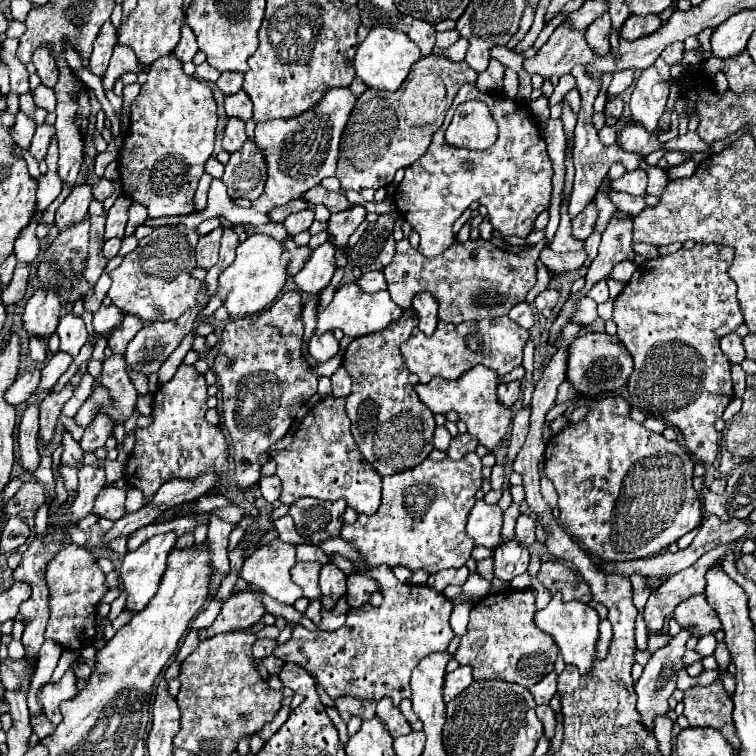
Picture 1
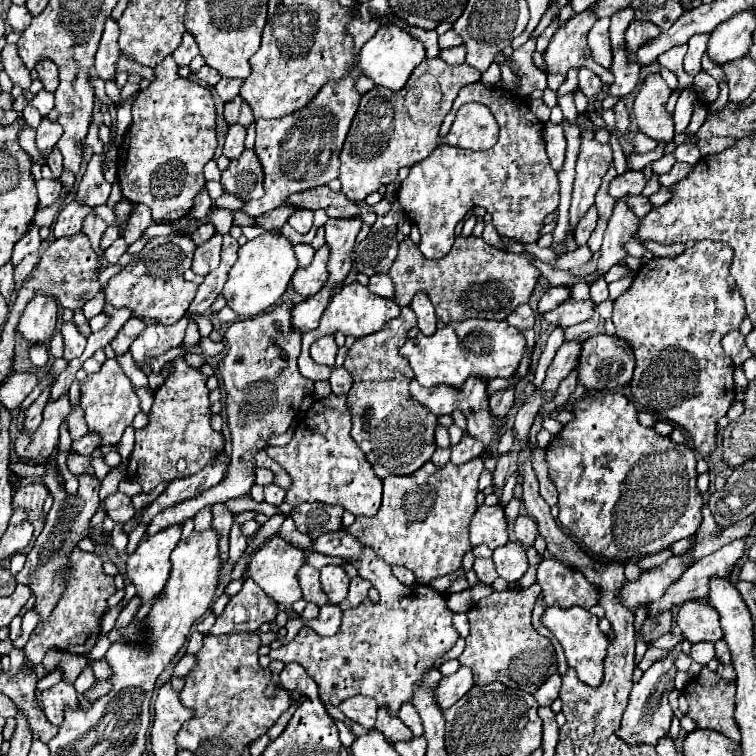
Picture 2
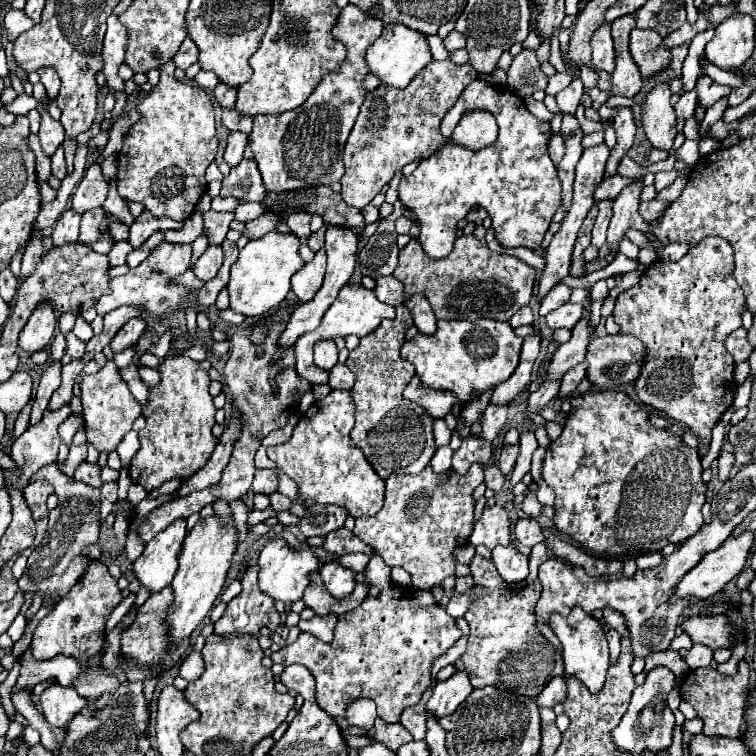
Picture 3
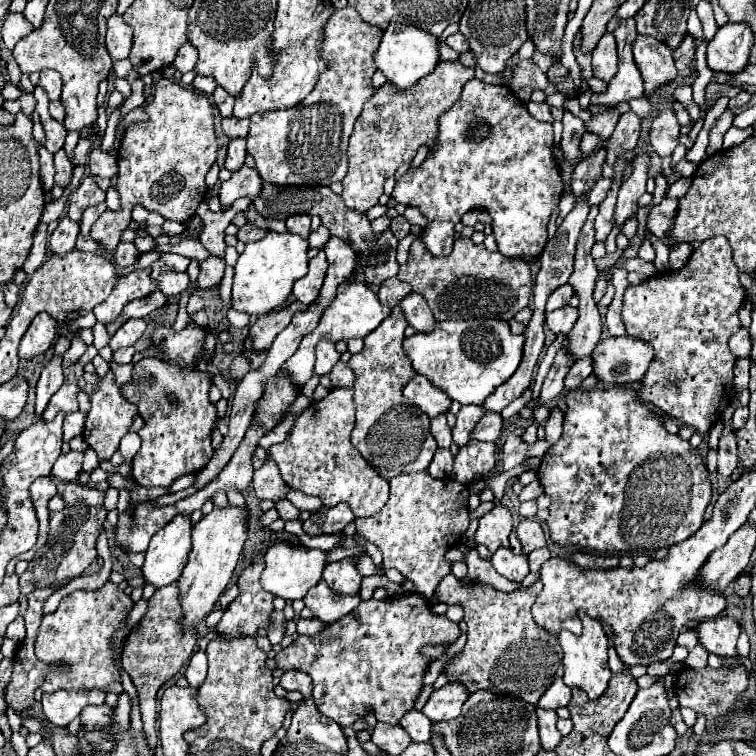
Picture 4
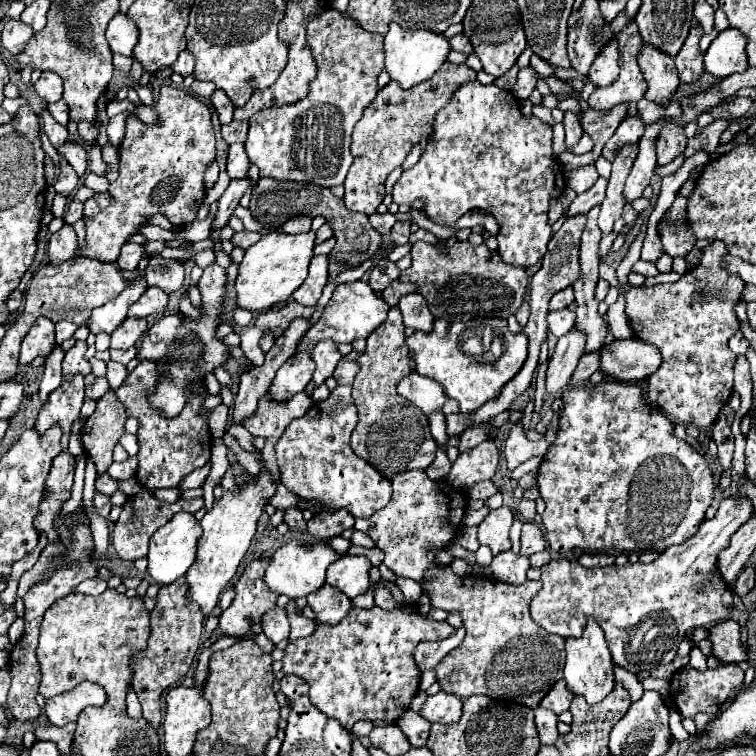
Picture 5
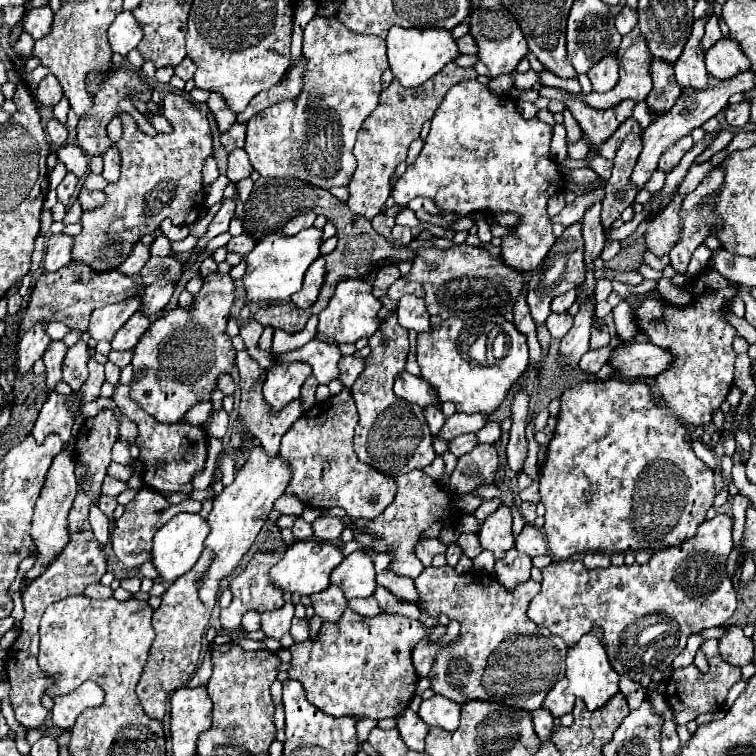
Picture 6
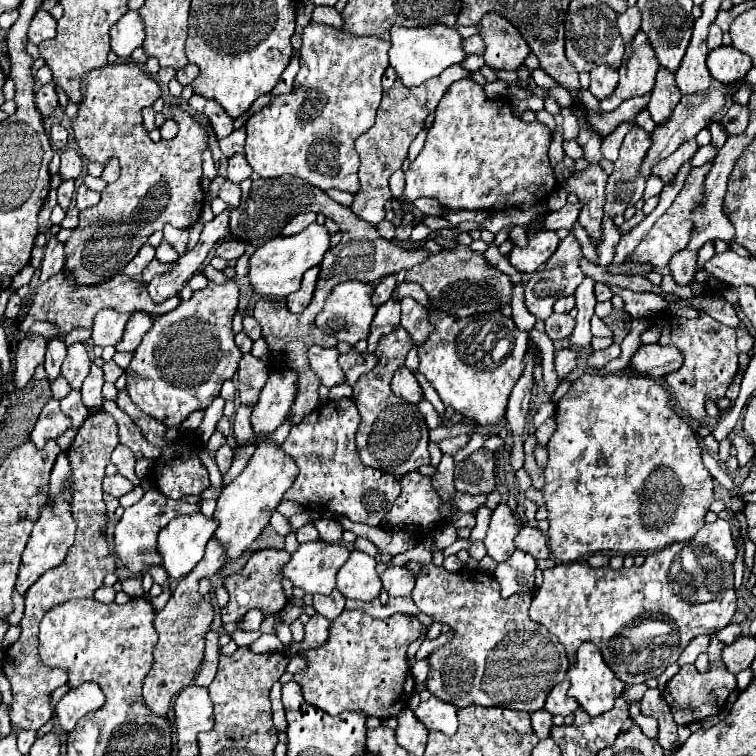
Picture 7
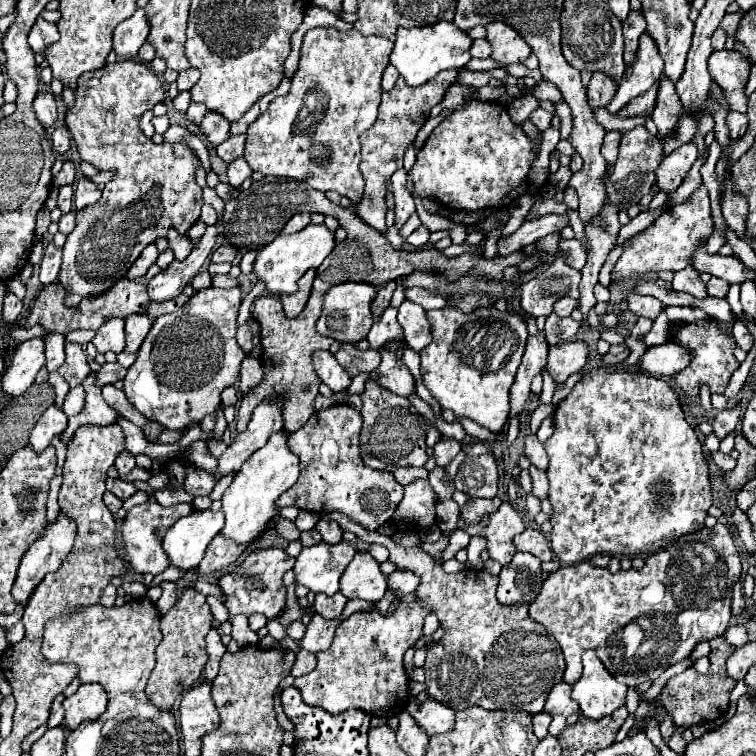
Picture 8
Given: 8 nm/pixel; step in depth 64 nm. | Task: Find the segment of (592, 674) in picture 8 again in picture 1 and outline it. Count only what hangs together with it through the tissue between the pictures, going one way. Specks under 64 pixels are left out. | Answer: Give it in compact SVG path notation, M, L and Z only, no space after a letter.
M556 592L552 596L552 600L548 602L548 606L544 610L538 610L534 614L534 624L544 630L546 634L550 634L554 638L554 642L558 644L562 658L566 664L574 664L580 672L588 672L592 668L592 662L596 660L596 640L598 640L598 612L578 600L572 602L564 602L560 592Z

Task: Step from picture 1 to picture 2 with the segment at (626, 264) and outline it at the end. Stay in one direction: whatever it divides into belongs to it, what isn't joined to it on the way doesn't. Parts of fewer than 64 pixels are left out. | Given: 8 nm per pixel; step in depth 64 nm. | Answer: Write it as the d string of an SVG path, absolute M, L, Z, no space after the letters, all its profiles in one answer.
M614 265L604 276L604 279L609 284L611 282L617 281L620 278L627 276L631 273L629 267Z

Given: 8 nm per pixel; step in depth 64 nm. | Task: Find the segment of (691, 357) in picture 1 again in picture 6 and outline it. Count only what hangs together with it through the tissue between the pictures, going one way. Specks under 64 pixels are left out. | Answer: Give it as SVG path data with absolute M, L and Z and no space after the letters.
M708 264L702 274L694 276L690 284L684 286L692 296L690 304L676 306L658 296L646 296L642 304L632 306L636 326L648 342L672 352L672 364L654 378L654 390L658 402L684 424L708 426L714 410L726 400L732 388L736 360L732 340L736 328L728 322L726 314L732 300L738 296L738 288L736 282L724 278Z

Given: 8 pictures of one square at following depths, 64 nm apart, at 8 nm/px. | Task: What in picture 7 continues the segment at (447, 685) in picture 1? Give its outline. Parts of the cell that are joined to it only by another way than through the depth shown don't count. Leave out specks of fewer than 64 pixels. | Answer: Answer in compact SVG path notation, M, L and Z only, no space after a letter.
M430 696L426 702L420 702L414 714L428 730L440 730L448 736L458 730L458 708L436 696Z

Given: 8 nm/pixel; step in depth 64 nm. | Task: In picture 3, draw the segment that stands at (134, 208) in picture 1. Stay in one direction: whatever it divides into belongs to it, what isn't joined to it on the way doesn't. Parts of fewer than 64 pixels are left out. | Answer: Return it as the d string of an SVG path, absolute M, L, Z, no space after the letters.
M144 210L138 218L134 218L134 224L130 226L128 242L132 244L132 248L138 248L150 234L168 228L182 228L182 222L174 222L170 218L154 218L148 210Z

